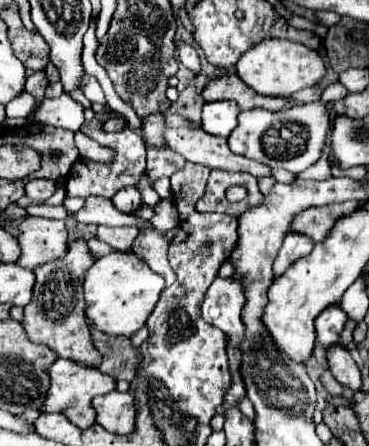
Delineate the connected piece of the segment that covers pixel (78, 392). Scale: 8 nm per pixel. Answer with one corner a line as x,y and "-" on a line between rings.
56,360
48,370
48,374
50,374
50,388
40,412
62,412
64,416
68,416
68,420
72,420
72,424
76,424
76,428
90,428
96,418
92,398
112,392
114,380
96,368
84,368
72,360

